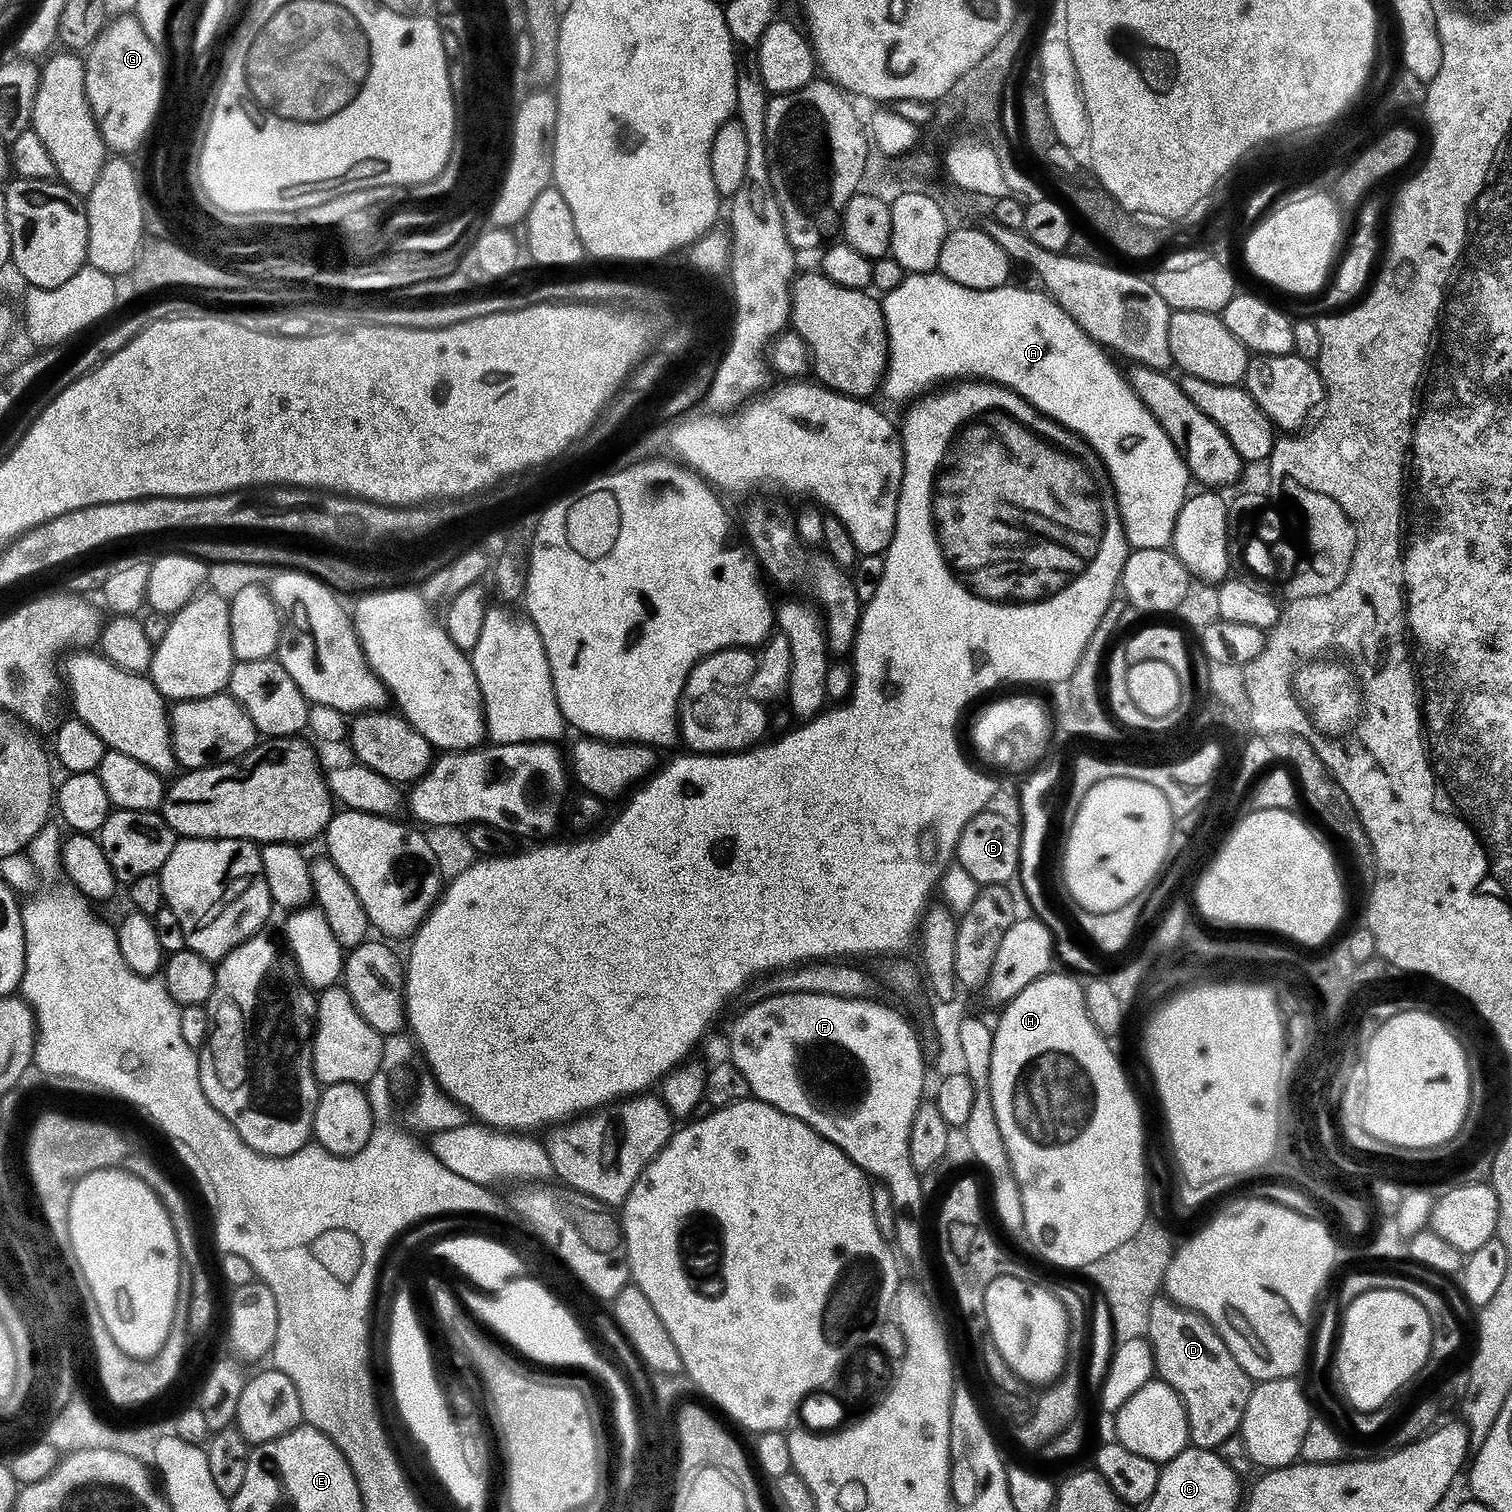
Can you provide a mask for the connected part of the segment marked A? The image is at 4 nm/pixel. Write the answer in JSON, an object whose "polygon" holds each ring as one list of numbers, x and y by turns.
{"polygon":[[939,271,913,272,905,275,897,288,887,289,882,296,882,307,884,309,884,321,888,331,888,370,884,373,882,381,882,392,885,392,892,400,904,400,911,402,921,394,943,385,945,382,960,382,965,378,975,378,981,382,989,384,998,384,1001,388,1011,388,1012,391,1033,404,1043,416,1048,416,1057,423,1063,423,1069,430,1078,430,1079,435,1087,439,1089,445,1092,445,1093,451,1099,456,1104,470,1108,474,1113,491,1116,493,1116,505,1120,510,1120,521,1124,526,1124,536,1133,549,1137,548,1168,548,1172,543,1174,534,1175,519,1178,518,1178,512,1190,489,1190,473,1188,467,1184,465,1184,459,1180,457,1180,452,1170,442,1166,430,1158,426,1154,414,1146,410,1146,406,1138,398,1138,394,1128,385,1127,375,1123,371,1112,365,1113,357,1101,345,1092,340,1082,329,1077,326,1062,310,1062,306,1057,304,1051,296,1043,291,1035,292,1032,288,1012,288,1005,286,1002,288,991,288,990,290,974,290,973,288,963,288,958,286,958,282,950,282,950,278,940,275]]}

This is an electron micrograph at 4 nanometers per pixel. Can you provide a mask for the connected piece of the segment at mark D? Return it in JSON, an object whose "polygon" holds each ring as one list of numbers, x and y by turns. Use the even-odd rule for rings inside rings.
{"polygon":[[1157,1296,1150,1304,1146,1339,1152,1348,1153,1367,1157,1377,1179,1394,1187,1410,1189,1443,1200,1449,1219,1449,1231,1435,1239,1431,1245,1414,1246,1402,1254,1381,1230,1354,1221,1336,1210,1326,1204,1316,1173,1303,1166,1296]]}

